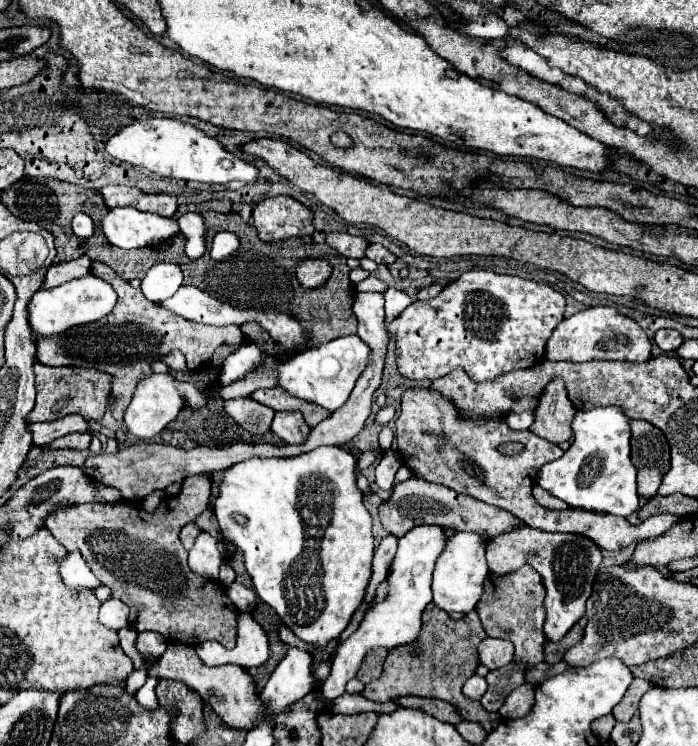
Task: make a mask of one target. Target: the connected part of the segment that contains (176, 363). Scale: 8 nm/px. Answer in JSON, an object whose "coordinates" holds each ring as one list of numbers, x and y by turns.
{"coordinates":[[171,351,171,353,165,355,161,361,163,361,167,367,171,367,173,371,181,371,181,373,189,371,189,369,187,369,187,361,185,361,185,357,183,357,181,351]]}

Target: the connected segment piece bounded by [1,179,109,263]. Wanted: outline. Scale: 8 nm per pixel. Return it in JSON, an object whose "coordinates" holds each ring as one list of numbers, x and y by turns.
{"coordinates":[[21,179,19,183,15,183,15,187,9,187,7,191,3,191,1,199,15,217,19,217,23,221,33,221,35,219,43,229,47,229,55,237,55,247,57,247,55,261,57,263,77,259,79,255,85,253,85,245,91,247,91,245,107,243,103,233,95,233,93,239,79,239,71,231,71,219,79,211,93,217,93,221,97,225,101,223,103,215,109,209,107,209,107,205,103,201,103,195,99,191,83,189,83,187,77,187,73,183,63,183,63,181,57,181,57,179,43,179,43,181,39,181,39,179]]}

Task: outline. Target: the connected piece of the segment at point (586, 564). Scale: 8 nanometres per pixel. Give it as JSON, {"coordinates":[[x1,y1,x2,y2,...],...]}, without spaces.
{"coordinates":[[521,527,505,531,487,541,487,563,493,575,507,575,519,571,527,563,527,553,537,553,531,561,531,567,541,575,545,587,545,635,549,641,559,641,571,627,585,615,585,601,593,591,595,575,603,563,601,549,583,535,575,533,549,533,535,527]]}

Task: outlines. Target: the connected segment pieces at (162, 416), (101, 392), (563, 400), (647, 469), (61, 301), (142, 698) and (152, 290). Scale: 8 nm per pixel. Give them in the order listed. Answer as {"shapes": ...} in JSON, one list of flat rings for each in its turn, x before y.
{"shapes":[[[153,373,151,377,143,379,143,383,139,383,139,387,124,413,124,425,126,430,131,435,135,435,137,439,151,439,153,435,161,433,161,429,165,429,167,423,173,421,183,407,184,401,177,393,177,389,173,387,173,379,169,375]],[[43,363,33,365,35,371,35,387,37,387,37,403,35,409,27,415,29,423,37,421,55,421,71,413,79,413,89,421,101,419,107,409,107,399,111,393,111,375,85,369,85,367,47,367]],[[553,379,535,407,535,423,529,431,559,445,571,439,571,415,575,415,575,407,567,399,563,381]],[[631,421,631,433,631,461,637,469,637,493,649,501,657,495,661,479,669,471,669,445,665,435,647,421]],[[87,275,83,279,73,279,69,283,53,287,53,289,41,287,39,291,33,293,33,297,27,305,29,327,31,327,31,333,33,333,31,341,37,343,37,339,61,335,61,333,69,331,71,327,87,325,91,321,99,321,99,319,107,317,115,307,115,297,117,297,115,289,95,275]],[[149,677,147,683,135,695,135,699,139,701,139,705,145,707,145,709,149,709,149,711,155,711,159,707,159,701,157,701,157,695,155,695,155,683,157,683,157,679]],[[159,263,147,271,140,288,149,301,160,303,163,299,171,297,181,287,181,283,183,283,183,273,178,265]]]}

